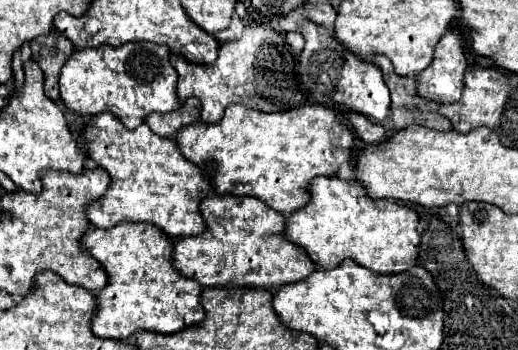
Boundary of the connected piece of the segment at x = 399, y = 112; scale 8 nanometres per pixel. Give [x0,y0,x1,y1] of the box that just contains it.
[372,56,452,130]

